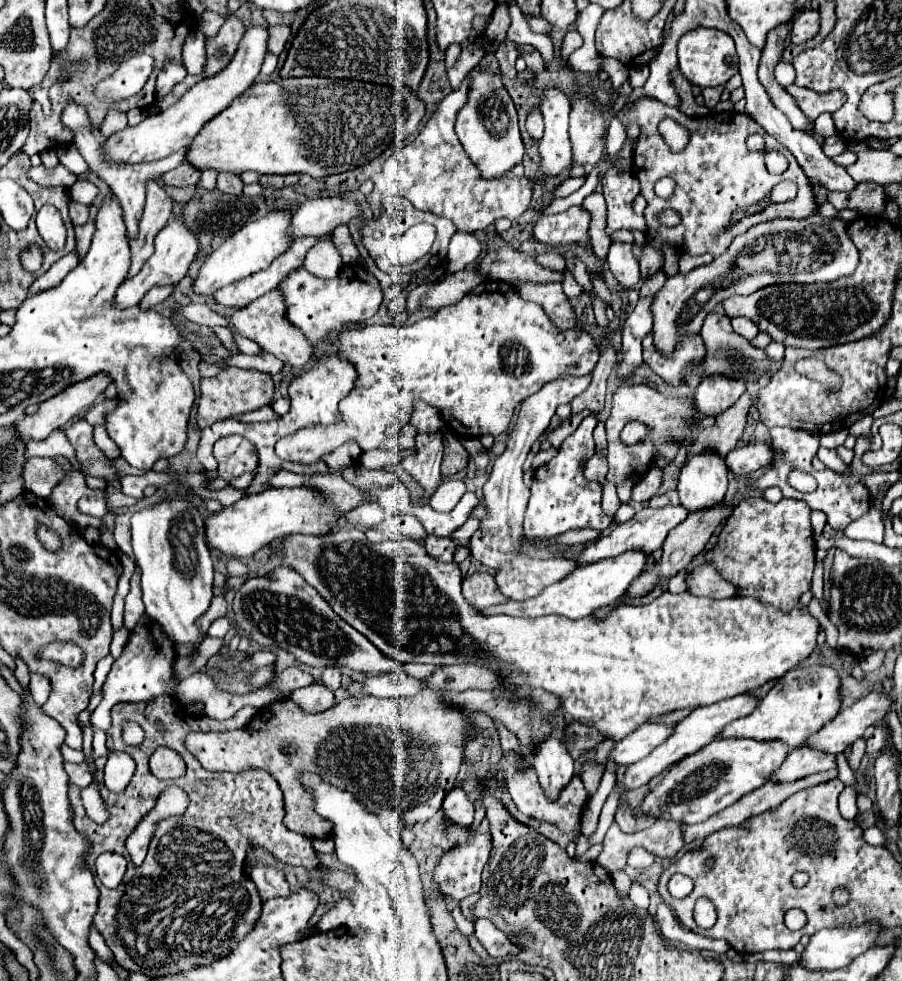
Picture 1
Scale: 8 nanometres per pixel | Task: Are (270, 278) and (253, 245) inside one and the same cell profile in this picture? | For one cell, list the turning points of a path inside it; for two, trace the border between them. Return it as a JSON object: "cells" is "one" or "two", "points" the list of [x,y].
{"cells":"two","points":[[214,295],[215,291],[231,283],[236,283],[253,273],[257,273],[257,271],[265,270],[279,255],[282,255],[291,247],[294,238]]}

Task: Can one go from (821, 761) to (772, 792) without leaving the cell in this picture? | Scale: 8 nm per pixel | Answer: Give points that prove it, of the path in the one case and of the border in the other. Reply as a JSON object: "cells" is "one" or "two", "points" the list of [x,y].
{"cells":"two","points":[[771,780],[774,782],[791,782],[814,775],[815,773],[822,773],[823,771],[837,768]]}

